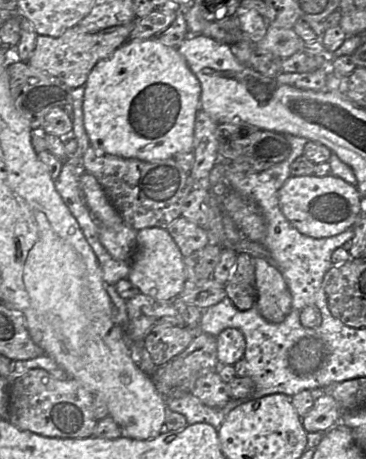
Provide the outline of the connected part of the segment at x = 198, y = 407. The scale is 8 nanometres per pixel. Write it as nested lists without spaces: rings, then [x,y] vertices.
[[[192,393],[180,397],[165,399],[167,408],[171,412],[182,414],[188,425],[207,423],[218,430],[227,415],[244,401],[231,399],[224,407],[211,408],[204,405]]]

